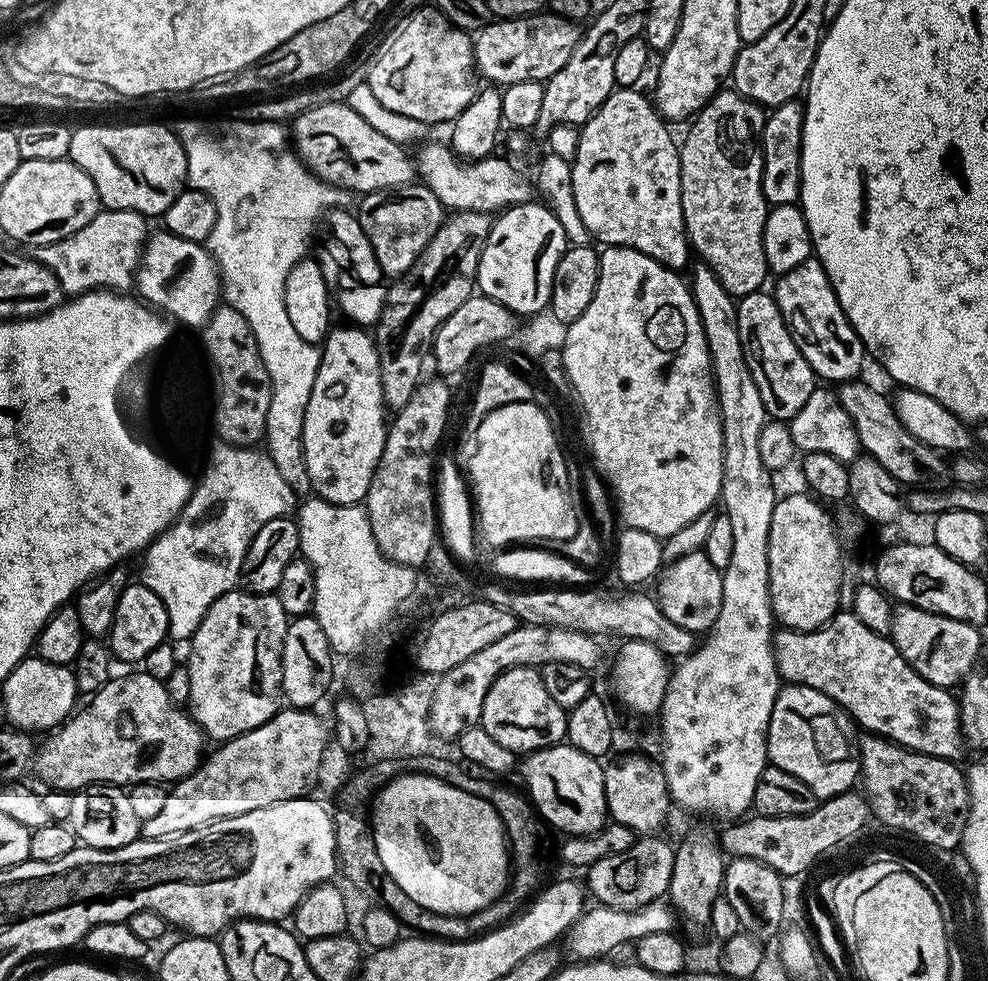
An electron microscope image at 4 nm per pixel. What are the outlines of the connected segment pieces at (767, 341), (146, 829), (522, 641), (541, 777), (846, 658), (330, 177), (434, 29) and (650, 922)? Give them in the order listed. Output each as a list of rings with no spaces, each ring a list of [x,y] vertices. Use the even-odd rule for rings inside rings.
[[[761,290],[739,297],[736,325],[750,374],[758,386],[758,394],[762,394],[765,413],[774,420],[792,421],[818,387],[818,377],[795,344],[775,296]]]
[[[284,706],[262,726],[223,741],[213,756],[205,755],[190,775],[168,788],[168,797],[158,815],[140,822],[140,836],[145,840],[161,840],[215,820],[274,806],[274,802],[307,797],[316,787],[322,754],[330,748],[329,729],[324,729],[323,722],[314,713]]]
[[[517,623],[506,638],[498,638],[498,642],[490,642],[486,650],[478,650],[478,654],[470,654],[466,662],[458,662],[449,672],[443,673],[432,692],[432,709],[428,715],[429,725],[437,737],[455,741],[464,731],[477,727],[482,714],[482,706],[486,702],[486,694],[490,694],[490,686],[506,670],[511,668],[541,669],[548,662],[566,662],[577,664],[589,670],[595,669],[600,660],[600,644],[590,632],[579,632],[569,628],[551,628],[537,624]]]
[[[561,742],[553,748],[527,753],[523,757],[522,766],[523,762],[524,772],[528,775],[527,799],[545,825],[553,824],[554,827],[561,828],[564,834],[574,836],[590,836],[604,827],[609,819],[606,790],[603,786],[605,765],[597,757],[582,754],[582,750],[578,750],[573,744]]]
[[[837,611],[828,623],[809,632],[799,632],[783,626],[777,627],[774,632],[774,647],[776,650],[776,669],[780,672],[781,681],[789,684],[805,684],[822,694],[826,694],[835,704],[839,704],[865,733],[873,736],[885,736],[893,744],[901,744],[902,747],[908,748],[912,752],[921,752],[927,756],[941,756],[944,760],[956,760],[959,757],[959,752],[966,748],[966,741],[960,730],[960,706],[957,697],[947,688],[939,688],[930,682],[926,682],[926,678],[919,676],[906,662],[906,658],[902,658],[902,654],[898,654],[898,650],[893,646],[888,636],[878,634],[874,630],[870,630],[870,626],[858,622],[858,618],[852,611]]]
[[[347,102],[316,104],[290,124],[290,140],[296,155],[327,184],[349,193],[367,194],[379,188],[401,188],[418,176],[418,164],[408,157],[405,145],[391,141],[374,130]]]
[[[429,6],[429,8],[422,9],[421,12],[414,13],[413,16],[401,26],[400,33],[389,42],[388,49],[386,49],[376,61],[371,61],[368,69],[367,83],[374,92],[375,97],[382,102],[382,106],[386,106],[386,109],[392,110],[397,114],[406,115],[408,118],[420,119],[422,122],[431,126],[437,126],[437,124],[442,123],[443,120],[448,120],[447,122],[455,121],[456,116],[462,114],[462,110],[466,110],[470,106],[470,102],[475,98],[478,91],[478,83],[476,84],[476,80],[478,81],[478,73],[476,70],[476,55],[472,49],[473,43],[473,37],[469,35],[469,33],[463,32],[458,26],[451,24],[439,10]]]
[[[663,899],[654,900],[640,909],[629,912],[614,909],[602,903],[597,903],[594,907],[596,908],[589,907],[581,912],[563,937],[562,952],[569,961],[603,960],[611,957],[613,955],[611,952],[615,948],[622,947],[623,944],[631,945],[638,938],[646,938],[646,934],[671,932],[678,924],[678,917],[671,903],[665,902]]]

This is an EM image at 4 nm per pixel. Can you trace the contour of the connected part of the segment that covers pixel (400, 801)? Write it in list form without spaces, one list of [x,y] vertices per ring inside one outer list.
[[[419,774],[398,776],[394,780],[389,780],[380,789],[375,800],[376,809],[373,812],[371,809],[370,823],[372,826],[372,837],[378,846],[378,858],[382,858],[384,876],[396,882],[418,906],[424,907],[426,911],[437,912],[440,915],[470,916],[490,906],[503,895],[510,879],[510,847],[508,838],[505,835],[504,824],[490,800],[483,800],[474,794],[466,794],[466,790],[458,790],[433,776],[421,776]]]

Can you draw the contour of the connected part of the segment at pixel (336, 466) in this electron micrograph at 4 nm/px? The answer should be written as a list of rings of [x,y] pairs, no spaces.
[[[345,325],[342,328],[333,327],[322,345],[320,369],[314,379],[314,388],[310,390],[301,440],[304,443],[306,470],[309,471],[315,495],[330,503],[359,505],[367,497],[374,470],[382,458],[388,424],[386,416],[384,420],[386,405],[375,339],[361,327]]]

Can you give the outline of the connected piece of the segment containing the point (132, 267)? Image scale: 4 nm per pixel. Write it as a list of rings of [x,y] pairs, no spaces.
[[[117,208],[101,210],[90,222],[86,222],[86,226],[82,226],[82,230],[53,244],[39,245],[34,256],[56,275],[69,297],[97,290],[127,293],[133,287],[144,242],[150,235],[148,224],[149,221],[138,212]]]

